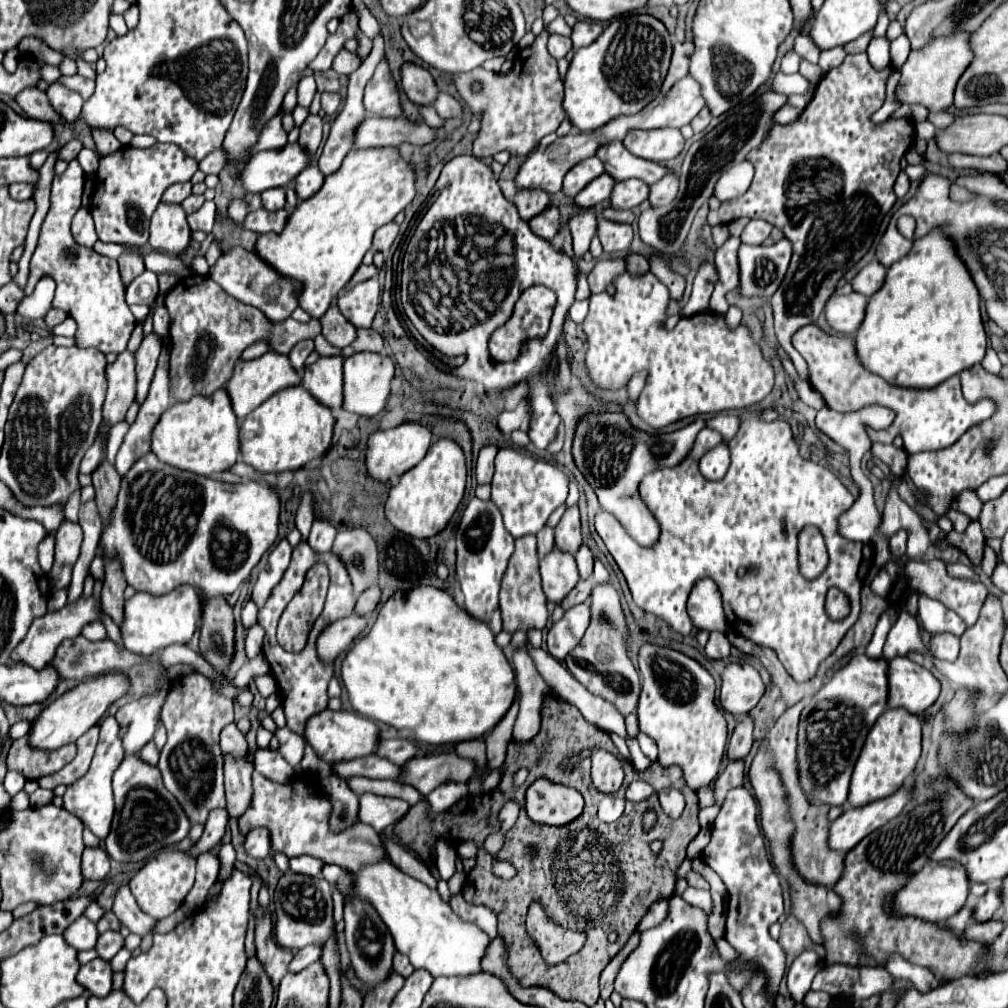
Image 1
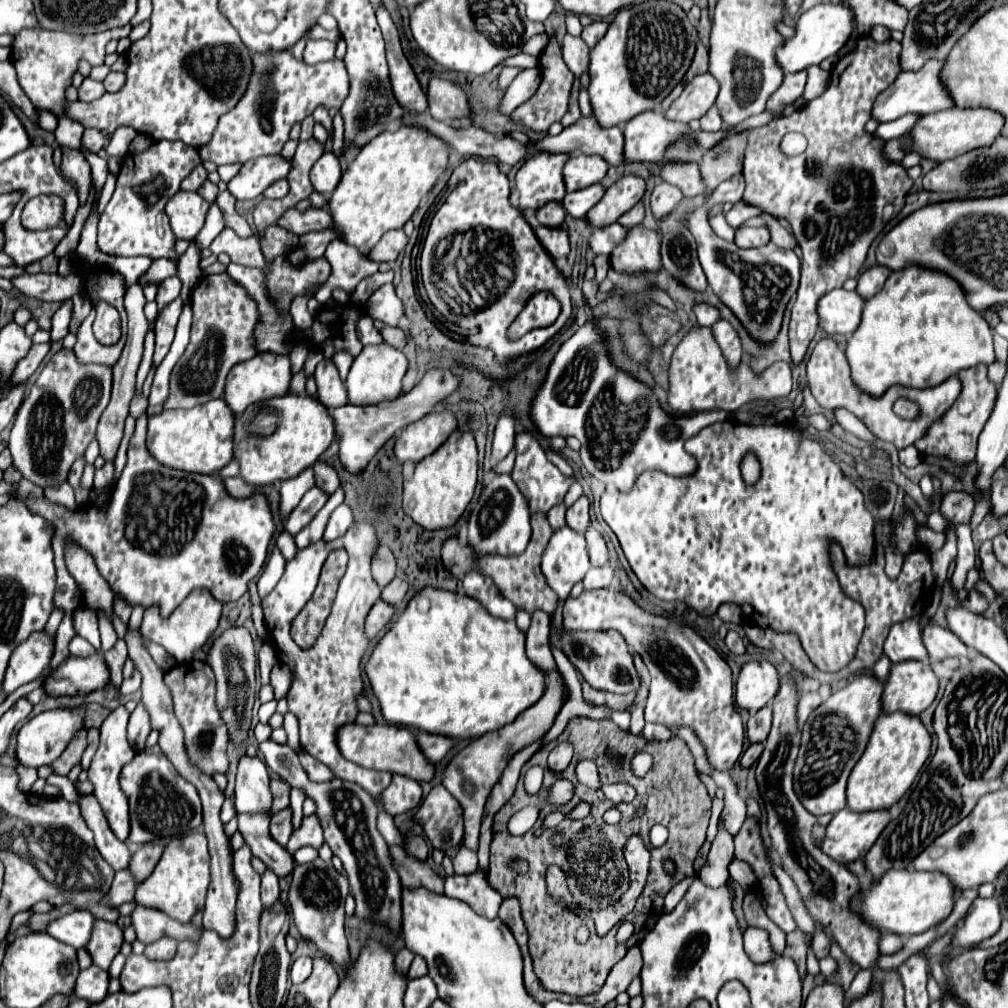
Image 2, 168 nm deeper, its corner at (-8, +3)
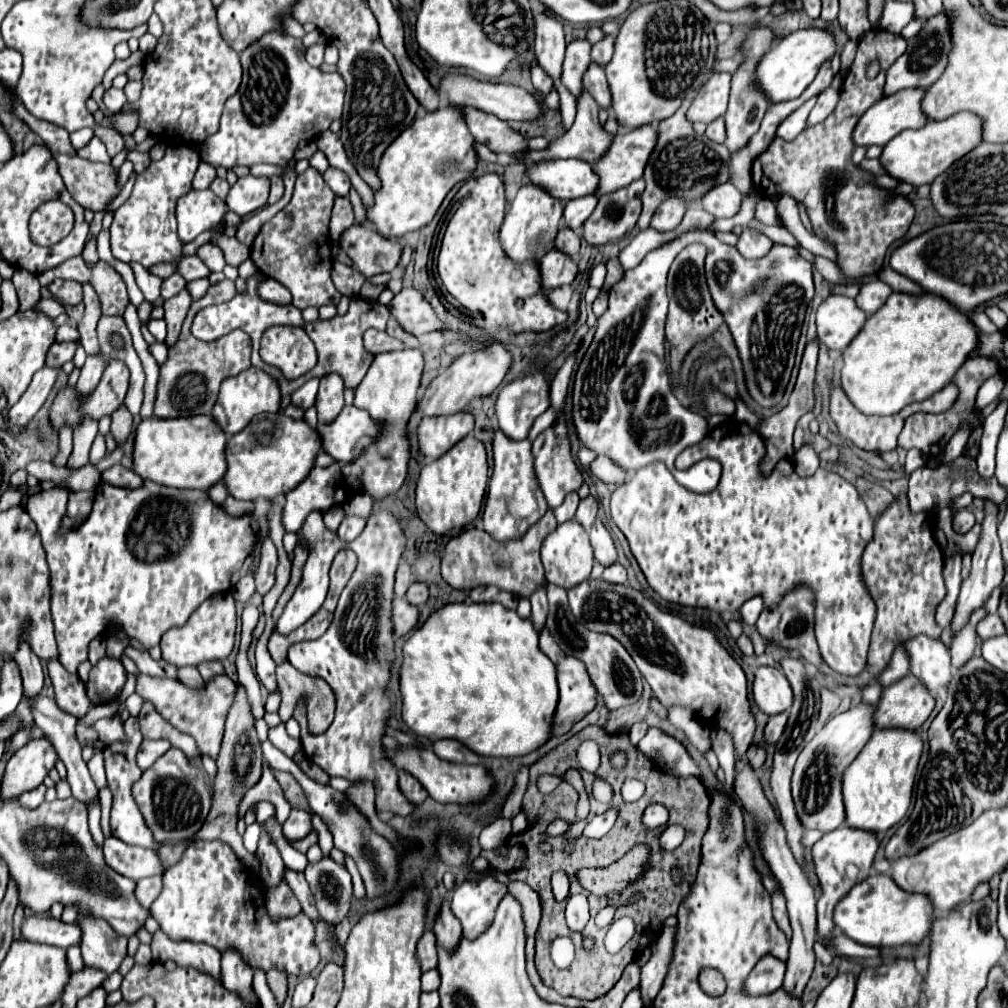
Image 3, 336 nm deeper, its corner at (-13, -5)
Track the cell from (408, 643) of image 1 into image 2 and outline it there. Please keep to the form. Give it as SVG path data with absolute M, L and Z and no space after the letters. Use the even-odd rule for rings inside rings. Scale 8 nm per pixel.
M426 587L408 603L404 613L380 639L366 663L366 673L388 723L418 727L454 739L476 739L512 723L524 709L532 707L546 689L546 677L526 657L524 641L526 633L518 629L516 621L492 617L468 595Z

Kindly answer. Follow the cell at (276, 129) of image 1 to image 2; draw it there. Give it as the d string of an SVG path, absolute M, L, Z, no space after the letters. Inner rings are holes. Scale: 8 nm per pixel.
M278 51L278 55L252 55L252 79L250 87L246 89L246 95L236 103L232 111L220 117L218 125L209 143L206 147L200 147L200 159L202 161L212 161L217 166L226 165L226 163L246 163L248 159L264 157L264 155L278 155L288 141L288 133L294 123L300 123L304 117L312 115L316 107L340 107L342 101L348 95L348 73L346 67L340 59L330 59L318 65L306 65L304 61L298 61L292 51Z

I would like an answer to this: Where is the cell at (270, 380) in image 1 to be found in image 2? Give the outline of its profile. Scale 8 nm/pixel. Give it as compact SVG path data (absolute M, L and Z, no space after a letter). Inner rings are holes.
M256 353L252 359L242 361L230 369L230 375L226 381L226 391L224 391L224 401L228 403L232 413L238 417L252 403L272 399L278 395L286 395L290 379L292 379L292 373L290 373L288 357L276 355L276 353Z

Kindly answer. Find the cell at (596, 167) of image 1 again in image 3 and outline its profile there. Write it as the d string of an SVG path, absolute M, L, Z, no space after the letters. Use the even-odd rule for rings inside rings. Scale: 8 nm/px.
M555 159L551 163L527 167L527 177L535 185L551 191L551 195L557 195L557 199L565 201L593 195L599 185L599 175L593 167L579 159Z

